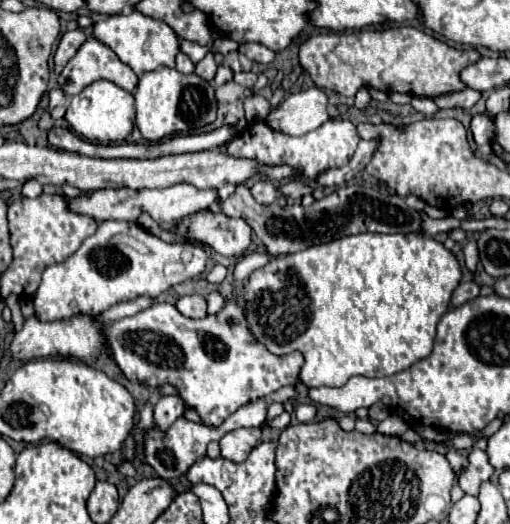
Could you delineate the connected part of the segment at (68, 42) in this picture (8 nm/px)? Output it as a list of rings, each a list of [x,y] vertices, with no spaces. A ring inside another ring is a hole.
[[[82,29],[76,31],[68,31],[62,35],[60,45],[56,49],[54,55],[54,71],[60,75],[60,71],[66,67],[66,63],[76,55],[76,51],[80,49],[80,45],[86,41],[86,33]]]

